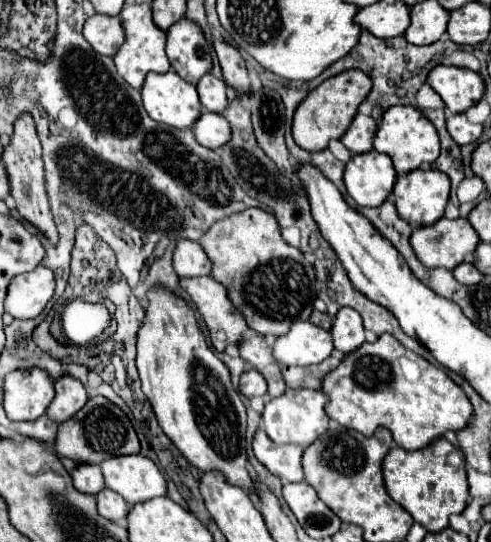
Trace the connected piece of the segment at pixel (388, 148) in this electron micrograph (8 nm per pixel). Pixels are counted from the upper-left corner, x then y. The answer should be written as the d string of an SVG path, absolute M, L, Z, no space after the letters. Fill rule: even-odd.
M405 105L389 107L383 113L381 125L373 139L373 147L379 153L385 153L391 157L393 167L399 175L409 173L411 169L419 169L421 165L429 165L439 157L439 137L435 127L417 107L405 107Z

